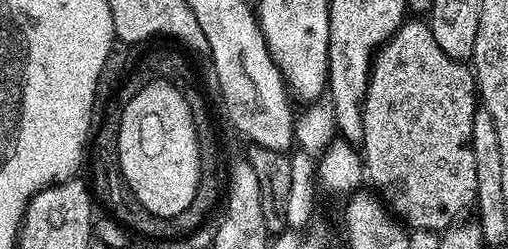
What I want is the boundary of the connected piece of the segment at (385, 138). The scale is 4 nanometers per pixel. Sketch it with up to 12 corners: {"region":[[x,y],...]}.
{"region":[[402,22],[365,93],[364,173],[406,227],[477,193],[472,69]]}

